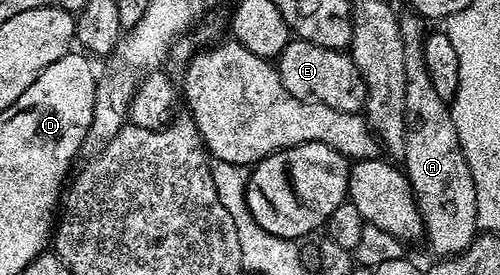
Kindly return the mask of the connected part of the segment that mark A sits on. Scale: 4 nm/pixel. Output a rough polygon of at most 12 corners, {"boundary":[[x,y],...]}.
{"boundary":[[399,20],[402,168],[443,259],[478,236],[476,188],[449,102],[425,65],[423,22]]}

